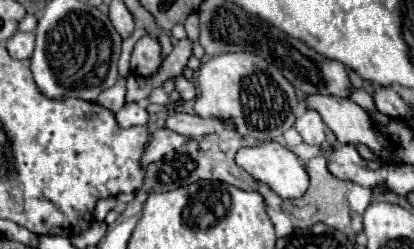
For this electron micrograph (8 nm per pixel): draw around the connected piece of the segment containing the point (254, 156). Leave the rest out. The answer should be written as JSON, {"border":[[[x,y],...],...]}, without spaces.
{"border":[[[267,142],[251,148],[241,148],[235,154],[235,164],[243,168],[247,174],[251,174],[255,180],[265,182],[273,192],[277,192],[281,198],[301,198],[305,190],[309,188],[309,176],[303,168],[303,162],[285,146],[277,142]]]}

